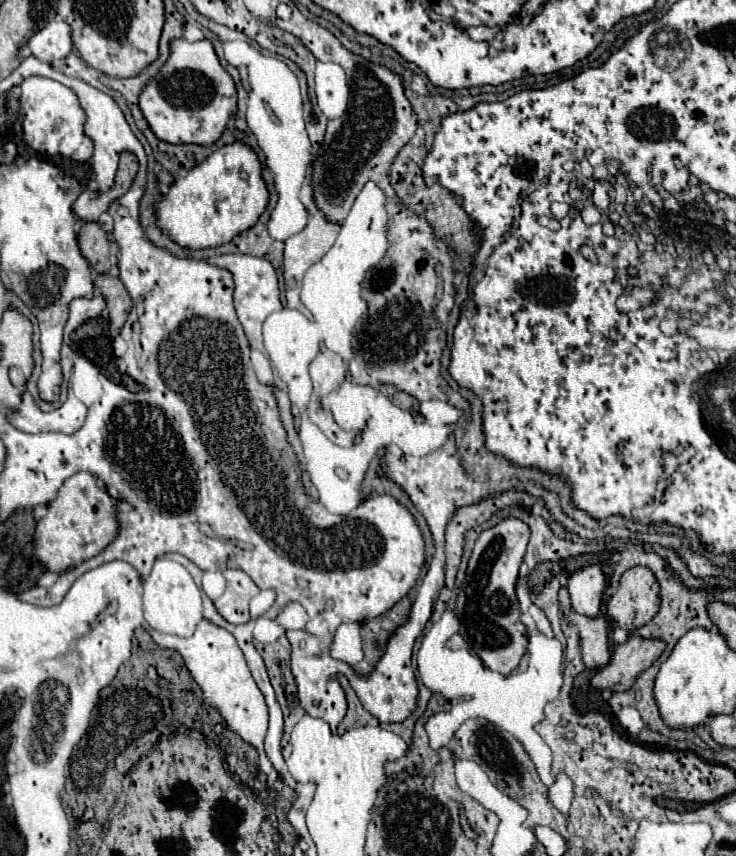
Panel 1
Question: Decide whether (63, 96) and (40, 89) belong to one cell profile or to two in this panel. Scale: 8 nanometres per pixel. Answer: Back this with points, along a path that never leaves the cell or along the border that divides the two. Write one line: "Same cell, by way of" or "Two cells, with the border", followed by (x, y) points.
Same cell, by way of (52, 91)

